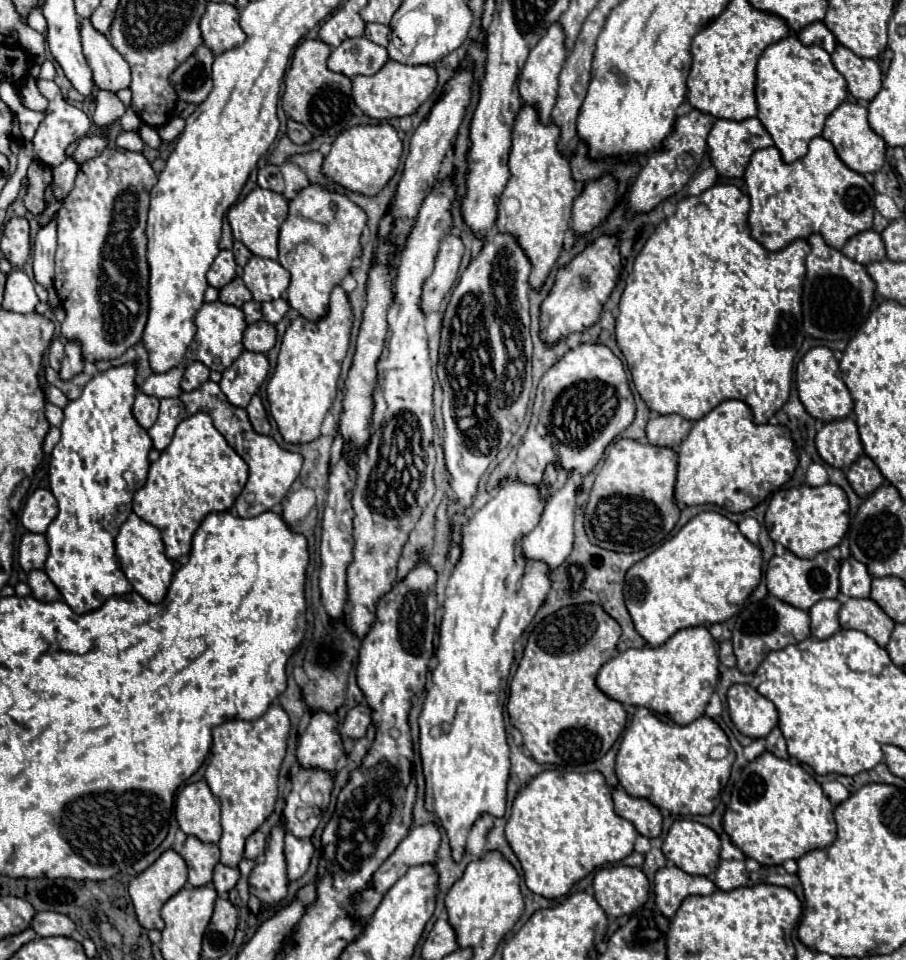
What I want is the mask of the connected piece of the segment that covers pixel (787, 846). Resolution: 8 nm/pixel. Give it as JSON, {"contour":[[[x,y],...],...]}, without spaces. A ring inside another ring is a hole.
{"contour":[[[764,751],[742,769],[742,787],[732,797],[732,803],[724,813],[724,829],[732,843],[738,845],[746,857],[756,859],[760,865],[782,865],[786,859],[800,859],[812,849],[828,847],[836,839],[836,823],[832,811],[834,805],[822,793],[822,787],[814,781],[814,777],[810,777],[800,765],[792,765],[786,759]]]}

